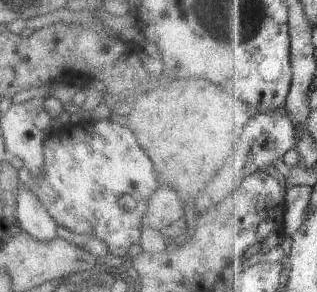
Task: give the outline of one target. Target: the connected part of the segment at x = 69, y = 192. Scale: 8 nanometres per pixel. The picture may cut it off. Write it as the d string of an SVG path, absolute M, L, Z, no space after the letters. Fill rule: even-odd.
M87 117L76 124L68 122L58 129L51 128L42 142L42 157L39 180L32 182L26 174L21 178L58 227L98 238L106 244L109 254L122 258L129 246L138 244L140 220L157 182L151 162L137 146L130 128ZM123 194L129 194L136 202L133 210L126 212L119 206Z

